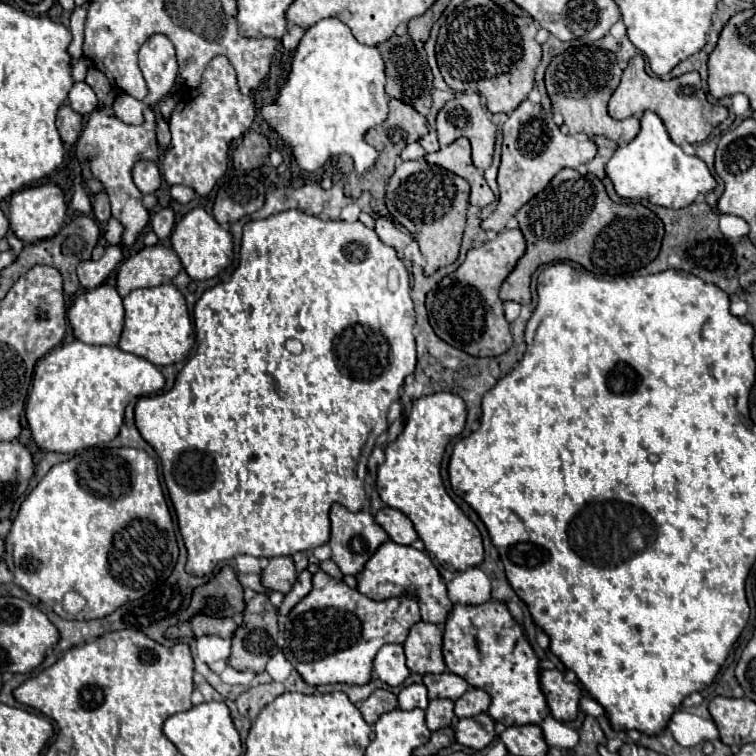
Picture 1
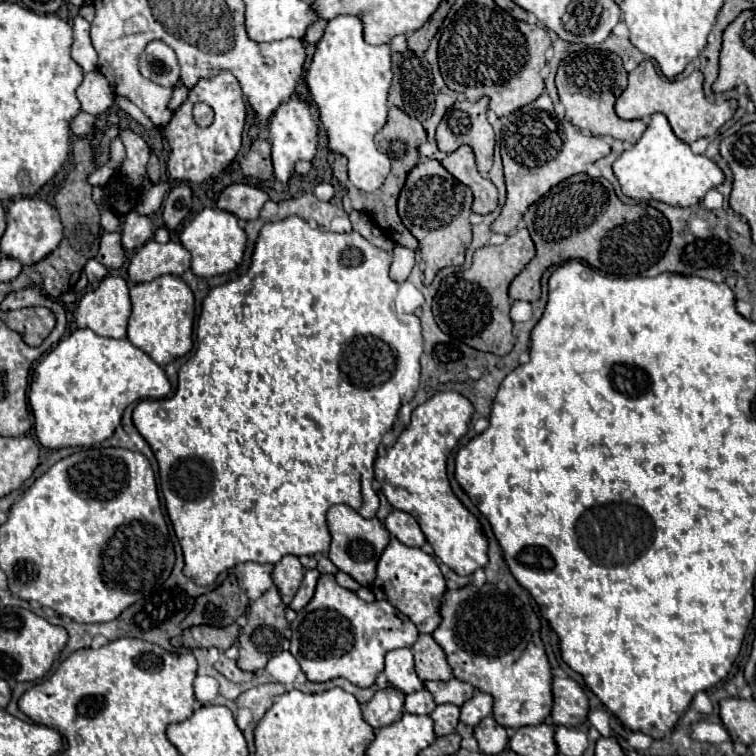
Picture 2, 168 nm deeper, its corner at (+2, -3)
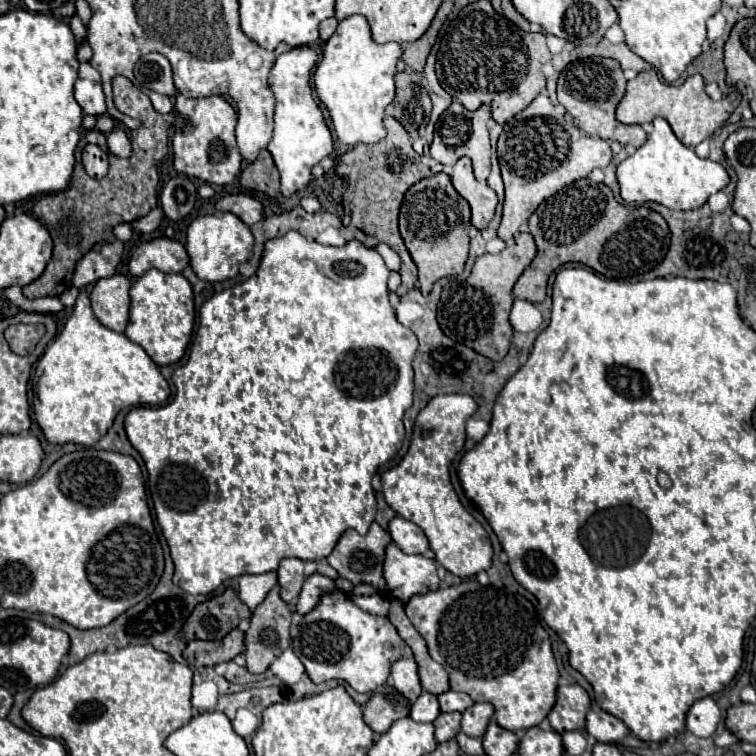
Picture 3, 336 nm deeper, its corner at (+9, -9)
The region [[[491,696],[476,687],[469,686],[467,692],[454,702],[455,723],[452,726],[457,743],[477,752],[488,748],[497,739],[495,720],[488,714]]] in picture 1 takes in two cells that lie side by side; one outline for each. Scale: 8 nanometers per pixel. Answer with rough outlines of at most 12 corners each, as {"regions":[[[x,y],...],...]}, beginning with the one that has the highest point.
{"regions":[[[469,686],[455,700],[456,719],[488,712],[491,696]],[[488,712],[455,719],[457,743],[477,752],[497,739]]]}

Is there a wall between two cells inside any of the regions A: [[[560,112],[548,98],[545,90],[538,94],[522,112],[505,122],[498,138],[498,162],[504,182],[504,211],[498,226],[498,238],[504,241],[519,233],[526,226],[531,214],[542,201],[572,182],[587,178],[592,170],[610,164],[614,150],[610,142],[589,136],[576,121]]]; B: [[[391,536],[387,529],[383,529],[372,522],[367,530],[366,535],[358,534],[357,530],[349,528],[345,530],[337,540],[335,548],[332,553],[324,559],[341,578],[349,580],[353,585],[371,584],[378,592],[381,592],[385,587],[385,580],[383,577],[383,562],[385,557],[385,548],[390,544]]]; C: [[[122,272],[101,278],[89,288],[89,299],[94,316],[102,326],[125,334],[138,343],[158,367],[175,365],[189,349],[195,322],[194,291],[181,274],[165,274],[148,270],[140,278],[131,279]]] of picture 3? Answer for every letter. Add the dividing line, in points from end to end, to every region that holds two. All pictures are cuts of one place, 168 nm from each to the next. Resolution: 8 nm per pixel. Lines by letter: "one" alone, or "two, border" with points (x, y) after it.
A: one
B: one
C: two, border (132, 280), (128, 291), (128, 320), (123, 333)

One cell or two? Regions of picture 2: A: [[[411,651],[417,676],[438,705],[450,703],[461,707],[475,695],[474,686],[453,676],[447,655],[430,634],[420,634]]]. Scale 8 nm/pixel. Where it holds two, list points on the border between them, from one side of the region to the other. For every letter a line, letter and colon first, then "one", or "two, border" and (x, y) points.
A: two, border (454, 677), (446, 681), (429, 680), (424, 682)

